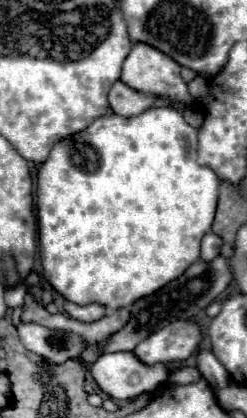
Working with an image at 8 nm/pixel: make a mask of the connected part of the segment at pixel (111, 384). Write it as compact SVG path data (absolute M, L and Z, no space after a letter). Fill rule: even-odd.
M113 352L99 356L91 366L91 376L111 398L131 400L139 394L153 392L163 384L167 380L167 368L163 364L147 368L145 364L139 364L131 352Z

